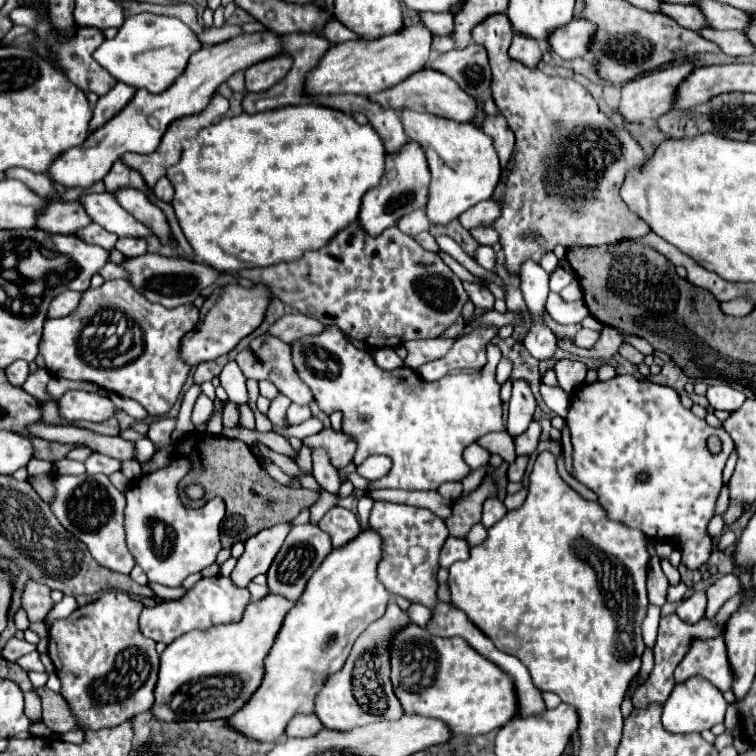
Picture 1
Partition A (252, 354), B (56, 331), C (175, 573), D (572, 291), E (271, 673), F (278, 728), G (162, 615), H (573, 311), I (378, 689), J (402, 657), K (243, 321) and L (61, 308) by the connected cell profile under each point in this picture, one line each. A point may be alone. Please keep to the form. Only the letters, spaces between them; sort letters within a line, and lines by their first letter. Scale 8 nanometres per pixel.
A
B
C
D
E F
G
H
I
J
K
L

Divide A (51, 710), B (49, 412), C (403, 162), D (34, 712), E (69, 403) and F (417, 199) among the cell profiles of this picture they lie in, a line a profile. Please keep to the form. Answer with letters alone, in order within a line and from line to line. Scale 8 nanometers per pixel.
A
B
C F
D
E

